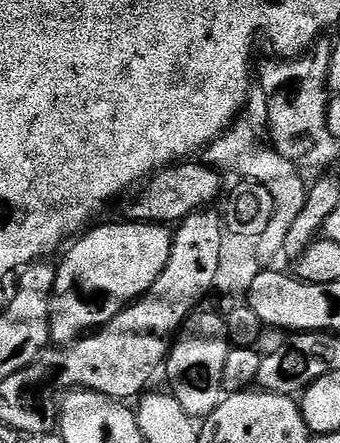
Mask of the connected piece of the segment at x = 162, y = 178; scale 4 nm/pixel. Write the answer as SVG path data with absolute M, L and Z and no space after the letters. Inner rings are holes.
M181 161L164 169L159 169L142 187L144 188L136 205L130 213L133 220L145 221L146 224L172 225L180 223L191 213L199 212L210 204L220 193L221 174L204 163Z

